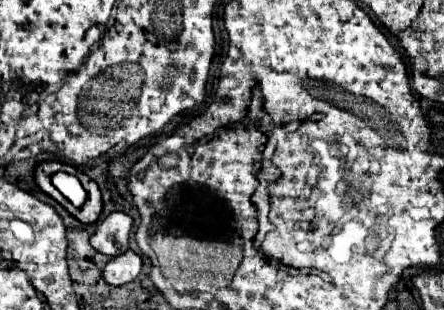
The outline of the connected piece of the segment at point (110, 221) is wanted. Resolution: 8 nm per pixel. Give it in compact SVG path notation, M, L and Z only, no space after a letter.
M111 212L93 232L91 246L105 254L117 256L129 248L129 232L133 226L133 218L123 212Z

